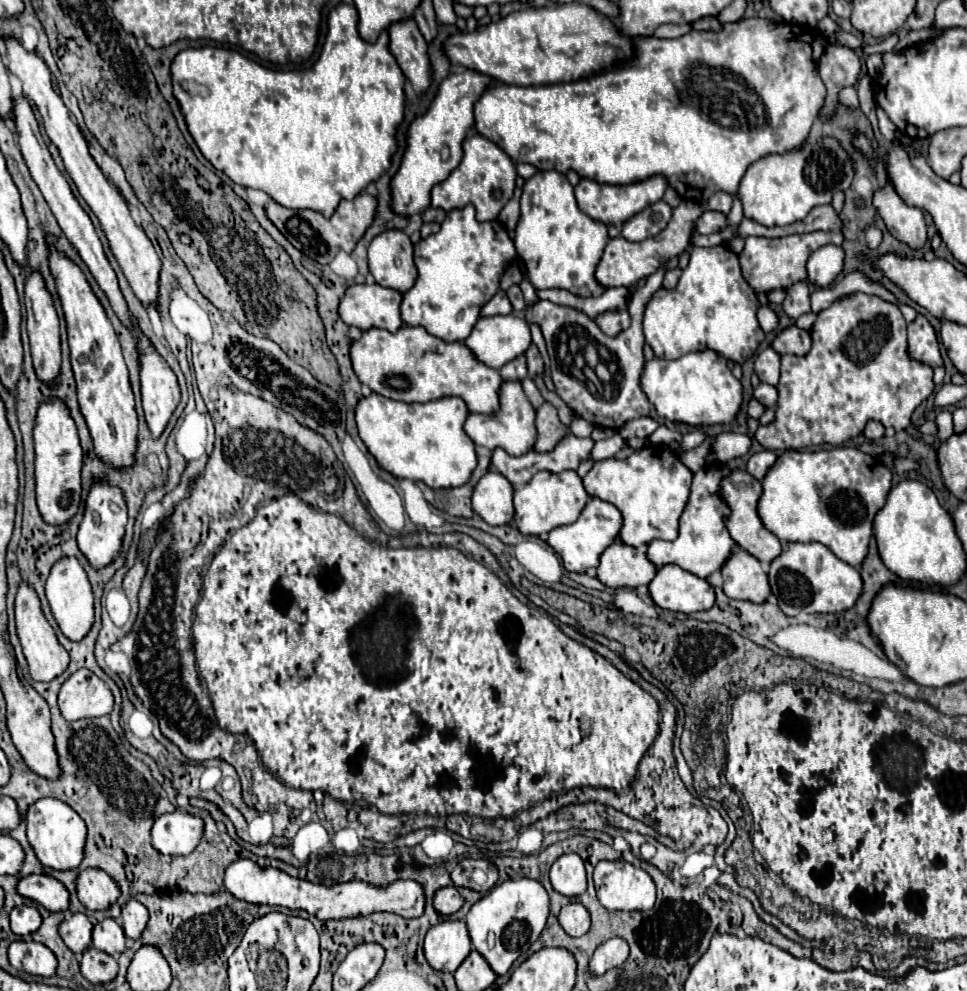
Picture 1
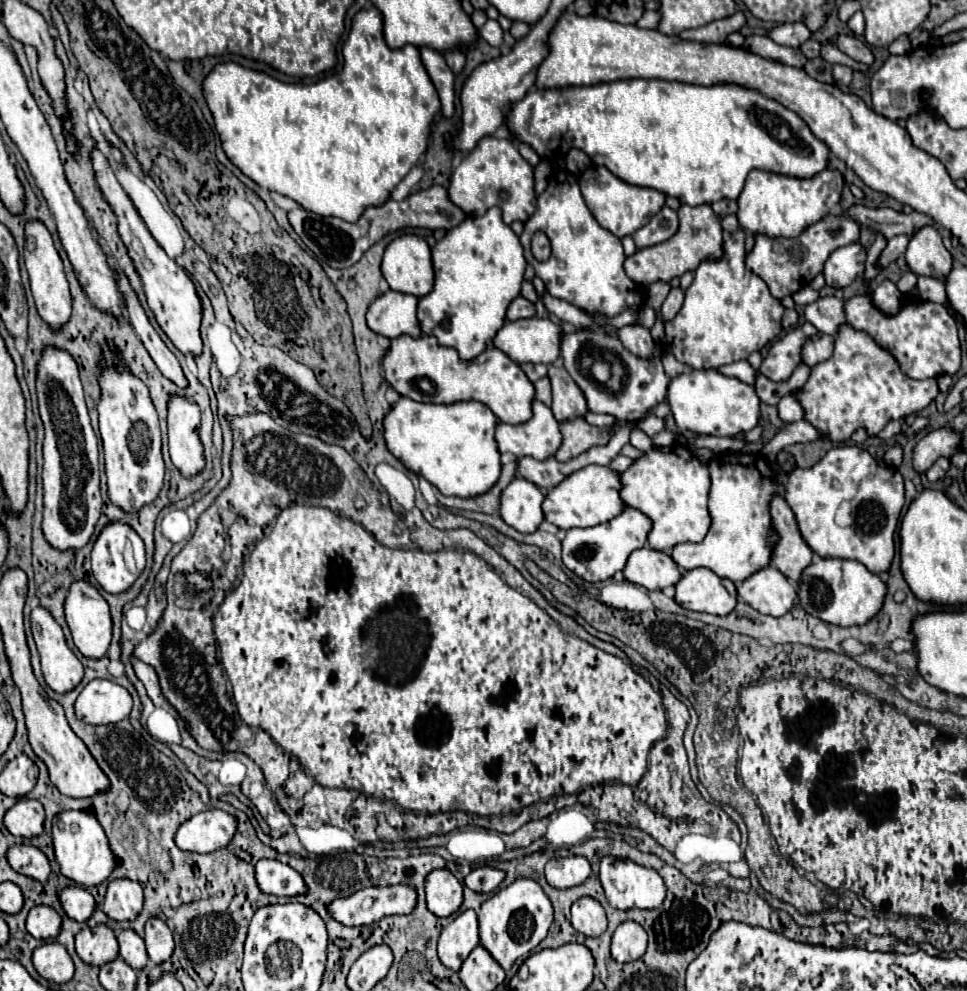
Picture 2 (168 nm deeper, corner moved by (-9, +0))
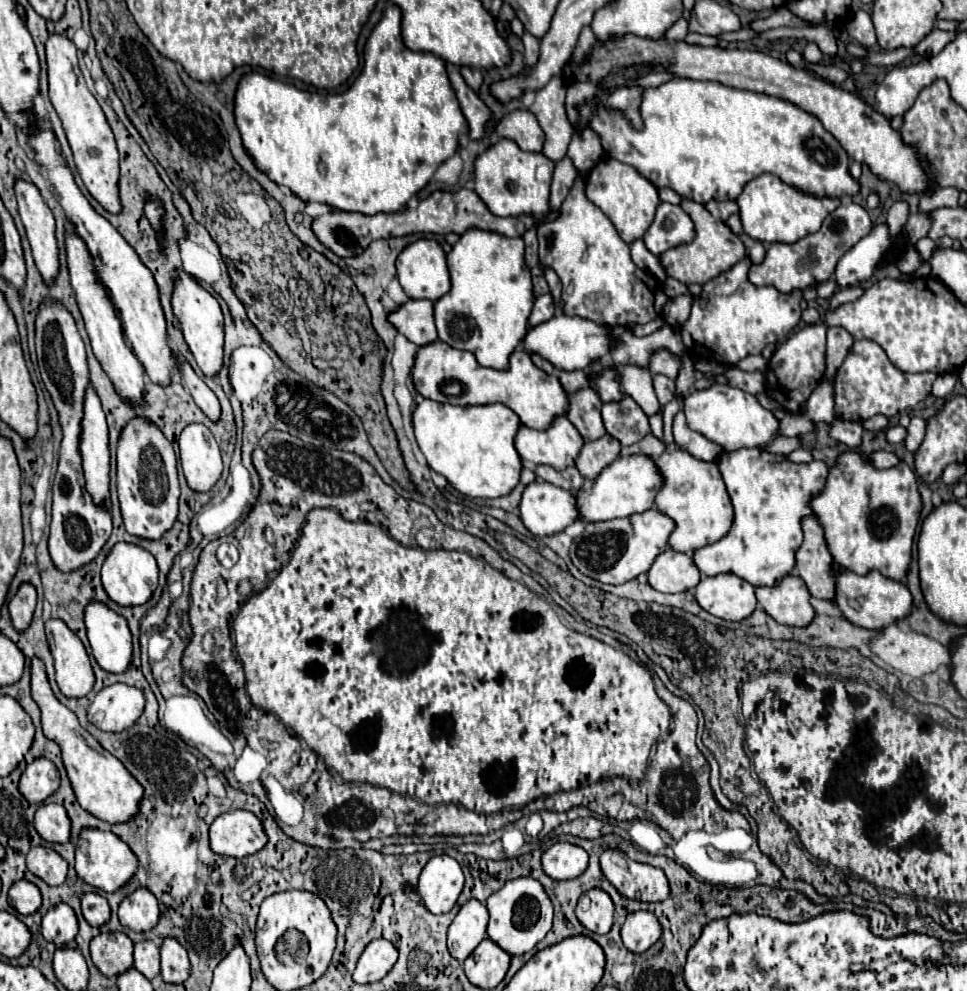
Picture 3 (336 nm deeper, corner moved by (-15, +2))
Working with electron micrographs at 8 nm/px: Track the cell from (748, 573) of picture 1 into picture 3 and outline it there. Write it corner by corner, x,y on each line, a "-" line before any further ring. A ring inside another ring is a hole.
787,574
775,586
755,588
759,606
785,626
807,626
815,616
809,604
809,590
799,576

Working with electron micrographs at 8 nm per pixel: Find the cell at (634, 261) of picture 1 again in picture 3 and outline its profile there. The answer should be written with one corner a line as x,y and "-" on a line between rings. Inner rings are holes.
683,200
681,208
691,216
691,220
695,224
695,238
693,238
691,244
675,246
675,248
671,248
671,250
667,250
667,252
663,252
659,256
661,266
665,268
667,276
671,276
671,278
675,278
679,282
685,282
685,284
707,282
707,280
715,278
719,272
729,270
735,262
739,262
739,258
745,256
745,246
739,240
739,236
735,236
725,222
713,218
703,204

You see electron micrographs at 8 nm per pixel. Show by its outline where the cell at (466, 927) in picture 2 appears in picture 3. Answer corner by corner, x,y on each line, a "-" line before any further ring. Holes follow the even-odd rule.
469,900
461,906
459,914
449,926
447,932
447,946
453,958
463,962
471,952
479,946
479,942
487,934
489,914
487,908
479,900

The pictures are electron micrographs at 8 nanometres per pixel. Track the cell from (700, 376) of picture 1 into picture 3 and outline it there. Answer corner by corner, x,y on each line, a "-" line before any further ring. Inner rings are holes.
713,384
705,390
691,390
683,400
683,412
691,430
701,432
705,438
719,444
725,452
743,446
763,448
777,436
779,428
779,420
769,410
765,410
755,396
729,384

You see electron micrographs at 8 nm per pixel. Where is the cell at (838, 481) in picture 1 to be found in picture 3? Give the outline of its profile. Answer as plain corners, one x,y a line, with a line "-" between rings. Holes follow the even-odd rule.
859,450
839,454
837,464
829,468
823,490
811,498
811,510
817,516
825,532
827,548
839,566
855,570
857,574
879,570
885,578
905,580
921,512
915,474
905,462
899,462
889,470
877,470

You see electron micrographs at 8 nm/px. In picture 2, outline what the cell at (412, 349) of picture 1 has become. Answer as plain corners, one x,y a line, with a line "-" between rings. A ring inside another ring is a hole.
399,336
393,340
391,350
383,358
387,382
401,394
415,402
455,404
477,400
489,406
495,416
505,424
523,424
533,416
531,404
535,400
535,386
507,354
497,348
487,348
481,356
461,362
455,348
439,346
433,336

